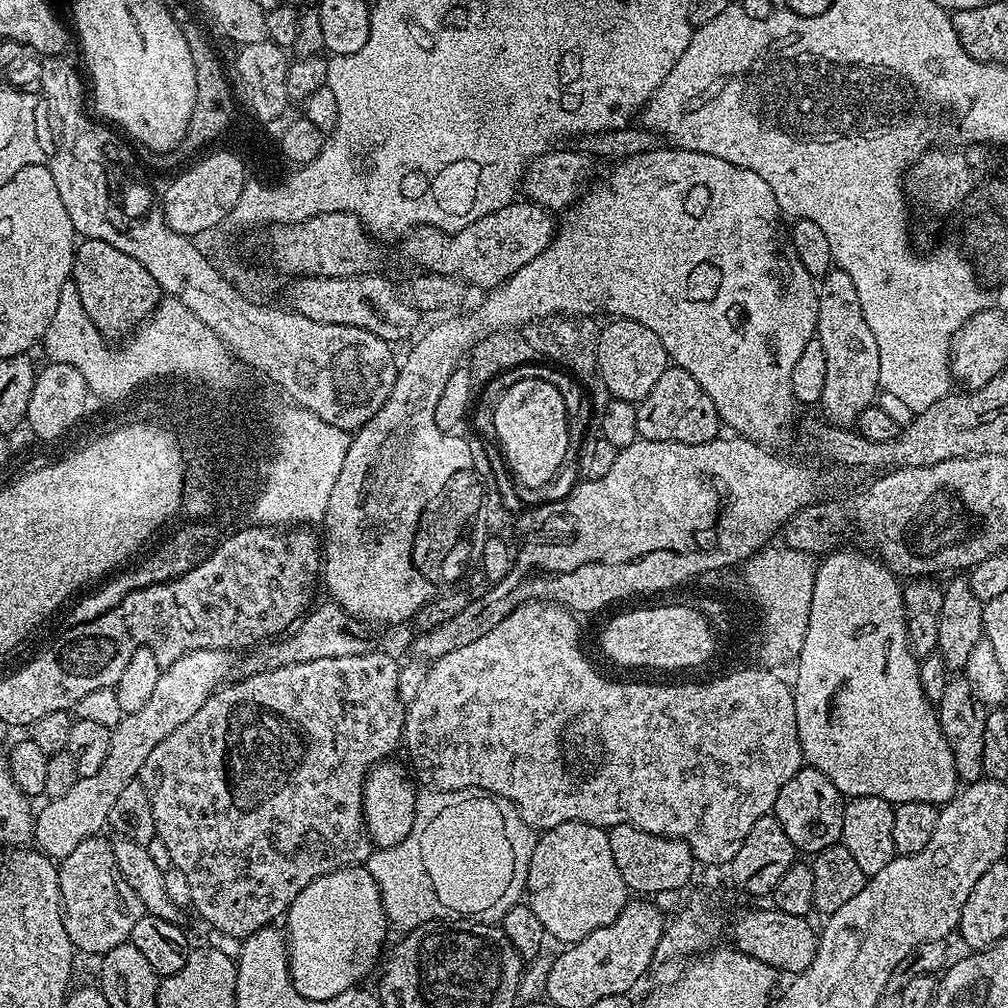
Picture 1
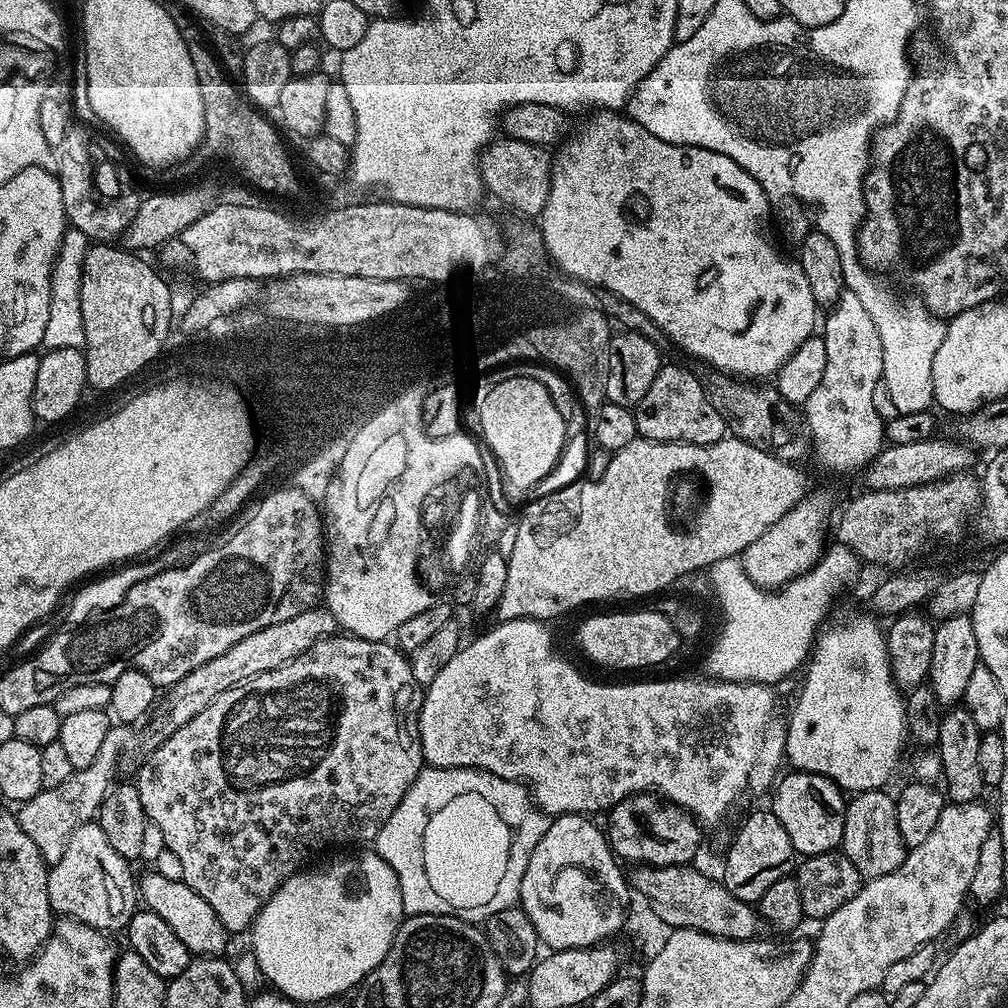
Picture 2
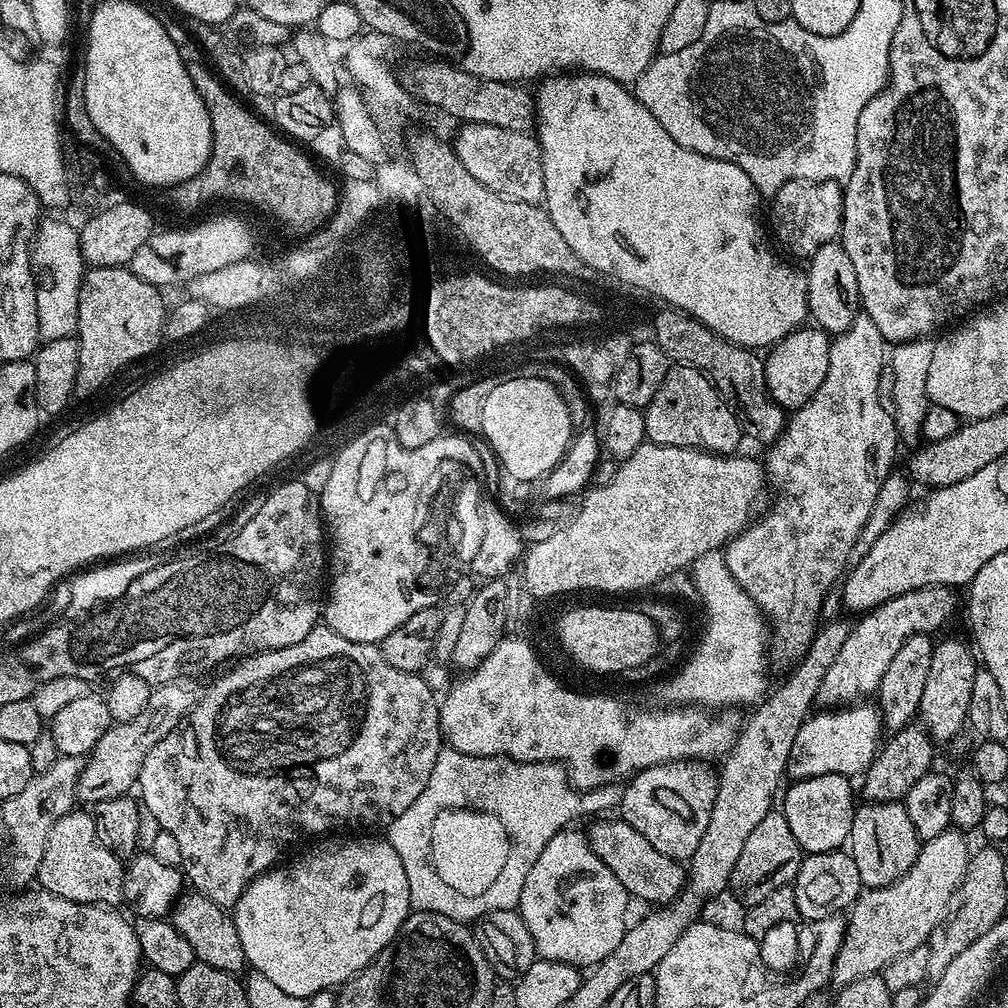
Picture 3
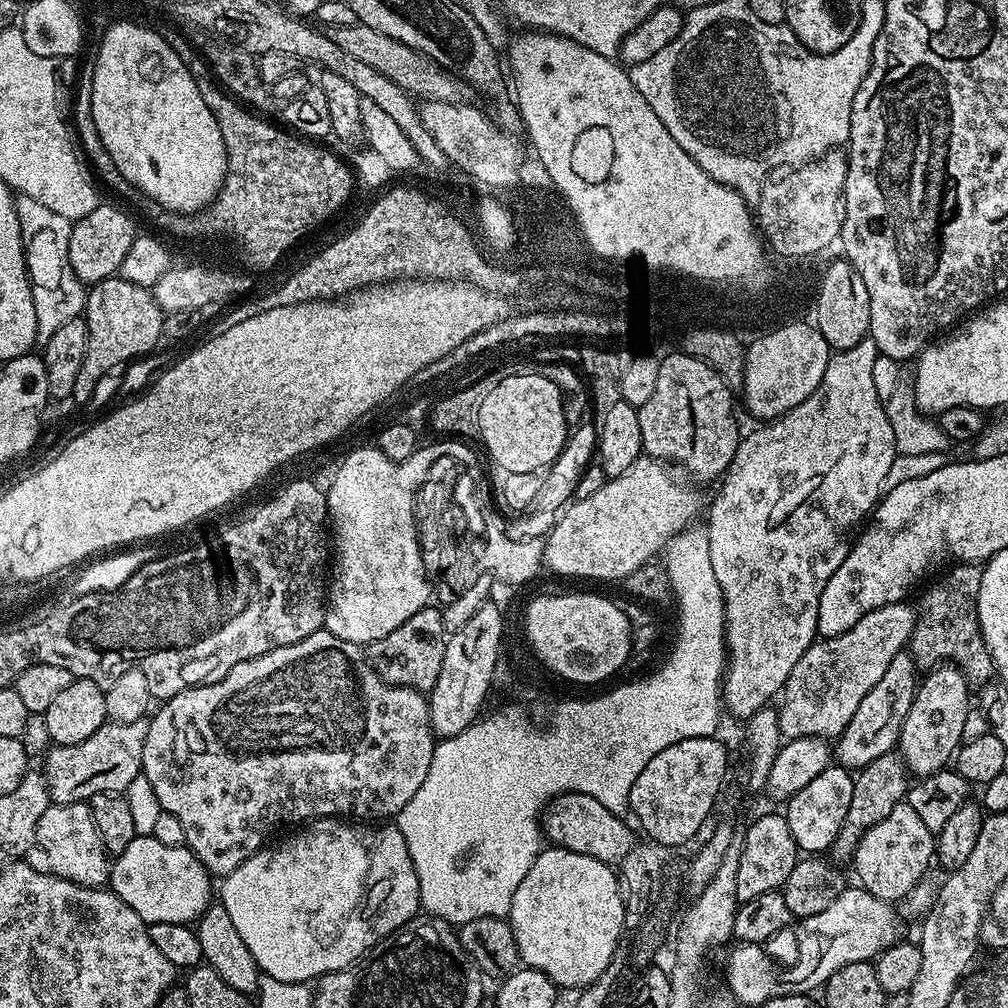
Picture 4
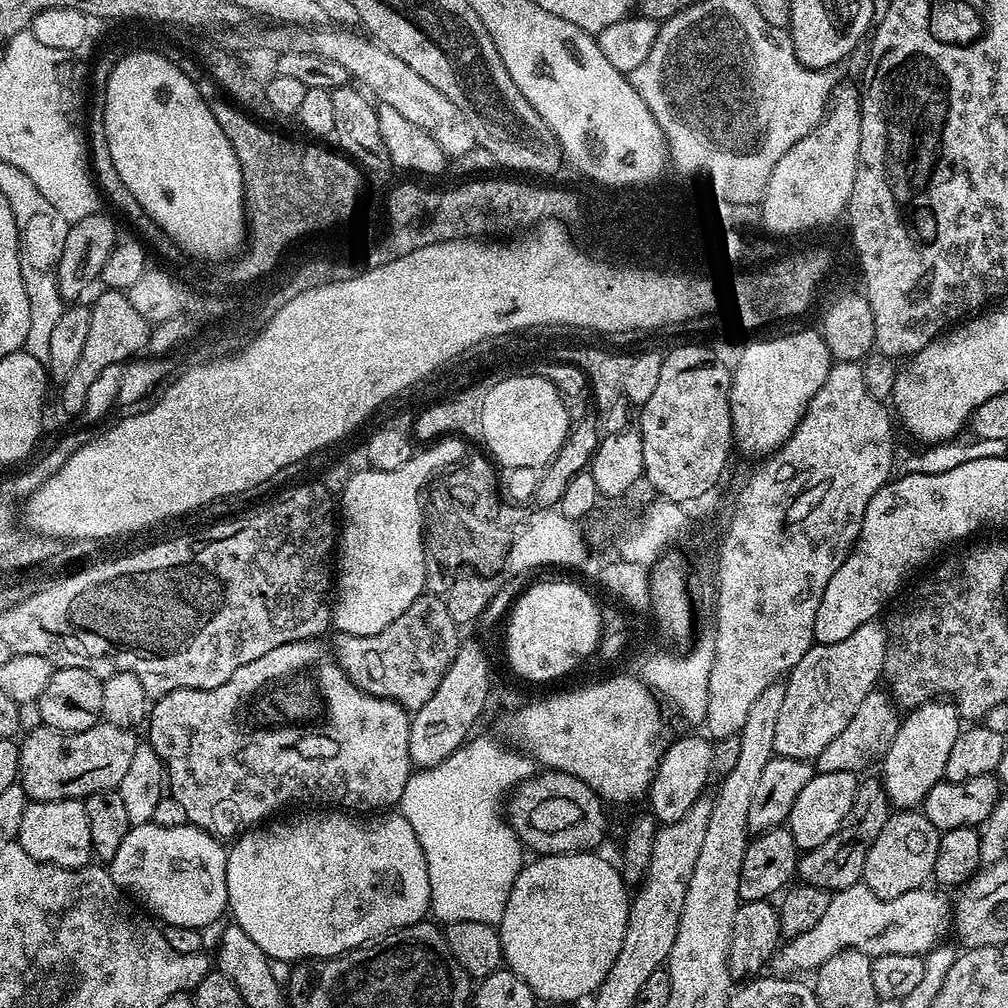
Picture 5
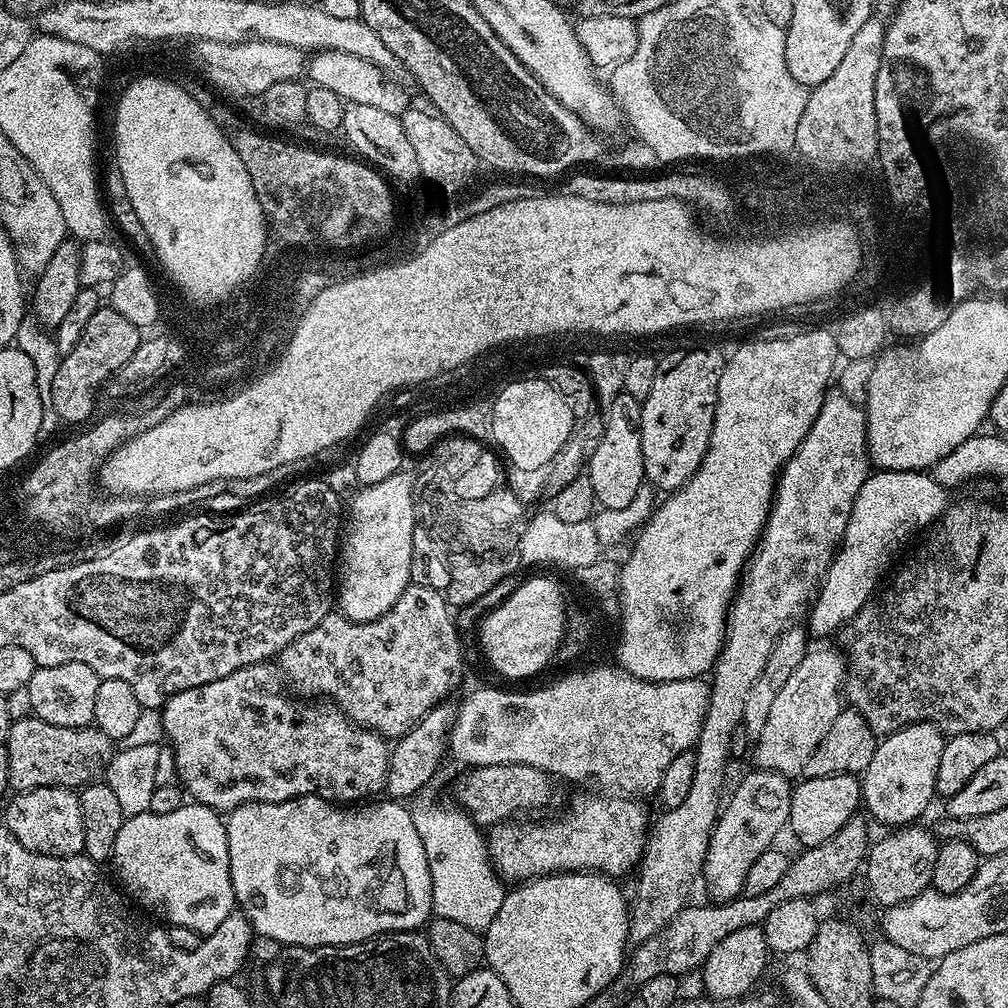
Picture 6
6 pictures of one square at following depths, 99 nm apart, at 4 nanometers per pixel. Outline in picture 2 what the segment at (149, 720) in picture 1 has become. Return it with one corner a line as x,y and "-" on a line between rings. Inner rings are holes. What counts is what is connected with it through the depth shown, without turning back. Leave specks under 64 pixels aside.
124,726
109,727
106,738
102,741
102,750
98,750
98,758
94,758
90,766
75,769
72,776
66,778
66,782
53,788
41,788
38,794
34,794
34,798
19,805
18,819
22,830
30,834
30,839
34,846
38,846
45,864
56,864
58,858
62,858
62,850
66,850
70,834
74,834
78,826
97,819
102,802
108,797
117,779
116,763
120,760
120,751
128,744
128,732
129,729

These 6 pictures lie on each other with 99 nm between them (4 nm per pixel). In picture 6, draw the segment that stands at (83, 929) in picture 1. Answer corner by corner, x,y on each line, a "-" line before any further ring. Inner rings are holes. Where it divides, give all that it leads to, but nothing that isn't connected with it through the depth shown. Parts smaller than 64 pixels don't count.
46,786
11,797
4,812
3,827
26,846
26,850
47,856
78,856
84,851
82,838
82,806
79,795
67,786

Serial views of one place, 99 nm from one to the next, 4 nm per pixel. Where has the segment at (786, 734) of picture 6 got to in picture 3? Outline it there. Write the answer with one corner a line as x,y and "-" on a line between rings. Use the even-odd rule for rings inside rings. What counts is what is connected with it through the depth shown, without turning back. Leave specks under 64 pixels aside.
944,584
922,586
918,590
910,590
898,598
894,598
890,602
879,604
871,612
861,615
853,623
849,637
842,645
842,650
831,663
826,676
822,678
821,685
818,686
815,703
820,706
848,706
853,702
860,702
868,698
871,692
873,695
880,687
882,674
886,674
886,666
890,666
894,654
898,654
898,650
902,650
902,642
906,642
906,638
910,638
919,632
936,634
936,631
955,614
956,594
953,589
947,588

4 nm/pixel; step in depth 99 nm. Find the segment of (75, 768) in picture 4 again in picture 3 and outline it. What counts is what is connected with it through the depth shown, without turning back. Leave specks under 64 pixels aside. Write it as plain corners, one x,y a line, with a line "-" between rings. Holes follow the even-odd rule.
181,678
165,684
157,684
150,694
150,702
146,702
146,710
138,714
138,718
130,718
130,722
113,723
111,728
98,738
98,746
84,760
84,769
76,787
77,797
88,806
95,806
104,800
118,798
131,793
137,787
142,762
146,762
146,754
166,738
179,724
183,724
201,695
202,688
195,684
195,679

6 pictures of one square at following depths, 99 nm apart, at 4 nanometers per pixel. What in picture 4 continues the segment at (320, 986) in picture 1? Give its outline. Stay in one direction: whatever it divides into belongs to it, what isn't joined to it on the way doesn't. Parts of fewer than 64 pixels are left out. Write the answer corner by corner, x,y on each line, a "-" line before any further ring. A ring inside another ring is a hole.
340,818
314,820
307,826
301,827
297,831
301,831
297,836
288,836
281,844
273,843
271,846
261,848
259,852
246,858
246,862
242,862
238,870
223,877
221,884
224,885
220,888
219,903
224,905
226,914
230,914
234,926
238,929
238,935
242,937
242,942
246,942
250,954
254,954
254,962
259,966
263,975
278,979
279,982
294,983
299,986
305,982
315,981
325,976
327,972
337,972
350,966
355,960
375,948
380,940
385,940
389,932
397,932
403,924
416,919
421,907
418,874
414,870
414,862
410,858
410,852
406,850
406,840
402,838
399,828
384,827
388,826
361,826
359,823
345,822

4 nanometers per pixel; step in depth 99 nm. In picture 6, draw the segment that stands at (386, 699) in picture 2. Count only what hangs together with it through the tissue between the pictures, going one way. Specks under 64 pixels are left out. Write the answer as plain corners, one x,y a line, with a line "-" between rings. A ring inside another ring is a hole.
261,662
234,670
234,674
218,678
218,682
182,690
162,705
164,732
172,743
179,783
195,803
227,814
248,802
286,802
295,796
321,796
337,805
348,806
385,791
389,741
379,732
371,732
348,719
331,702
308,702
303,708
299,699
291,700
284,693
284,688
279,667
272,662

